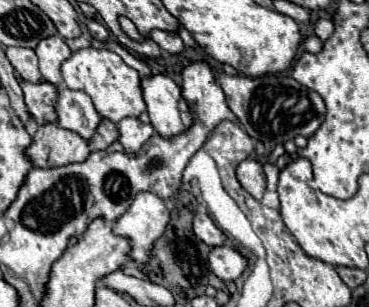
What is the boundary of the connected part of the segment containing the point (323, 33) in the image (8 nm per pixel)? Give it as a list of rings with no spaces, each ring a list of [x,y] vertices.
[[[320,19],[320,21],[316,23],[314,31],[316,31],[316,35],[318,35],[320,39],[324,39],[324,41],[326,41],[326,39],[334,33],[334,23],[332,23],[330,19]]]

